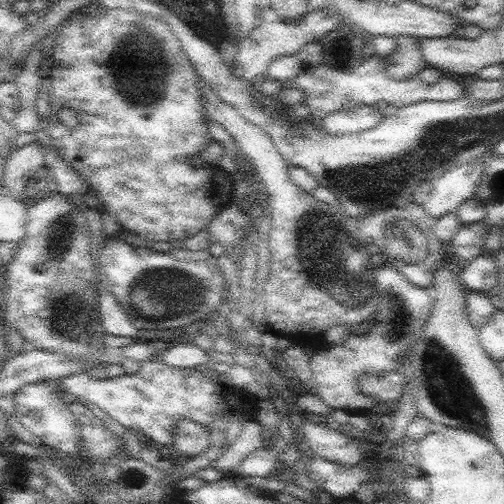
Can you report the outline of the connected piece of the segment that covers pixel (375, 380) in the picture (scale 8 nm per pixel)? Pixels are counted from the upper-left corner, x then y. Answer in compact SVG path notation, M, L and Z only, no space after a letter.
M396 371L383 375L362 375L359 380L359 389L366 396L375 398L379 405L395 404L404 394L406 381L405 376Z

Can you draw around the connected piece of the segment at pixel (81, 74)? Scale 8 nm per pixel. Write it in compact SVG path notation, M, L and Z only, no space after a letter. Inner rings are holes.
M97 8L93 15L76 15L71 13L69 18L62 22L60 33L55 39L52 51L49 53L52 58L52 71L48 77L51 81L51 89L49 90L49 98L51 100L50 116L45 120L44 126L48 134L52 137L54 146L60 150L60 154L66 163L79 174L80 178L88 184L88 192L93 195L102 204L100 210L109 210L115 216L123 229L138 234L140 238L149 242L174 242L178 240L186 240L188 237L199 233L205 229L211 220L230 202L233 201L234 184L229 163L212 166L210 164L201 168L194 167L192 164L192 156L198 155L202 149L213 140L206 126L210 116L204 109L204 91L202 84L204 80L200 78L196 67L192 65L192 61L188 59L188 55L184 53L180 40L176 37L176 33L161 18L155 16L140 14L134 9L110 9L105 10ZM63 108L74 109L78 115L79 126L75 129L66 127L66 124L60 120L60 110Z

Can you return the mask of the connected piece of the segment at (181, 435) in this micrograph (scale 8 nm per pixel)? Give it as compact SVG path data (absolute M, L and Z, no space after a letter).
M180 420L173 432L174 447L185 454L186 460L200 456L212 447L208 426L193 420Z

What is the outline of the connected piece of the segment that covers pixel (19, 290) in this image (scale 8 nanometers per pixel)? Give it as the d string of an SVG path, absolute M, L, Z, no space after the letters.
M61 193L54 194L54 196L48 196L48 198L44 198L44 200L41 200L39 203L34 204L27 209L27 238L19 243L18 251L16 251L16 254L14 255L14 260L6 264L8 275L7 282L5 283L6 288L3 290L3 323L5 324L6 330L12 328L16 329L18 334L24 338L26 344L29 344L30 348L45 348L46 351L66 351L71 355L86 359L91 364L89 370L92 367L97 367L99 365L108 365L101 360L101 356L106 352L106 348L108 347L103 344L103 338L106 335L106 331L104 331L104 327L101 325L100 317L97 313L97 288L100 279L98 279L98 274L95 273L93 254L93 238L89 234L84 210L74 207L74 204L70 204L68 198Z

